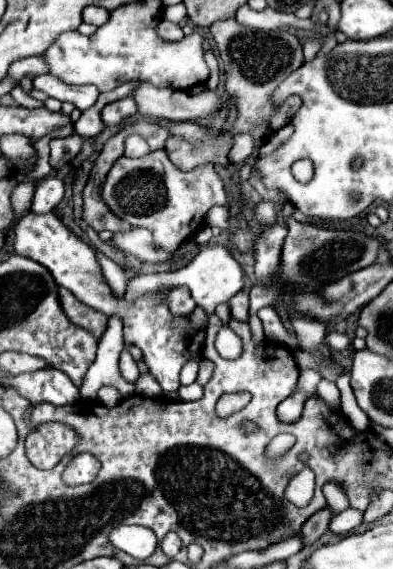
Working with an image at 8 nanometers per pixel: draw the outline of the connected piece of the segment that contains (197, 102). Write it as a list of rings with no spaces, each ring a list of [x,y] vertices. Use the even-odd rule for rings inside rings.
[[[141,83],[135,89],[133,99],[141,115],[167,121],[195,121],[215,115],[221,109],[221,99],[215,91],[191,95],[187,91],[163,89],[151,83]]]

